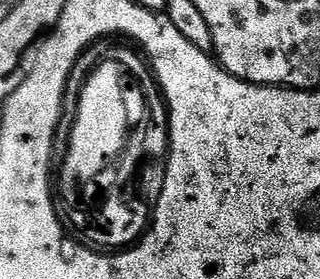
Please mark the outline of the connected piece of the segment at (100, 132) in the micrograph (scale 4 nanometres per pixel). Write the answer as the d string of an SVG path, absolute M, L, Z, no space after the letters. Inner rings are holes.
M125 30L85 34L85 46L77 50L73 66L65 70L57 122L49 134L49 158L45 158L45 194L49 194L49 210L53 210L61 238L69 246L85 250L89 258L105 258L105 262L137 254L157 226L157 210L161 210L161 198L169 186L169 170L173 170L173 98L161 82L161 70L157 70L149 46Z

